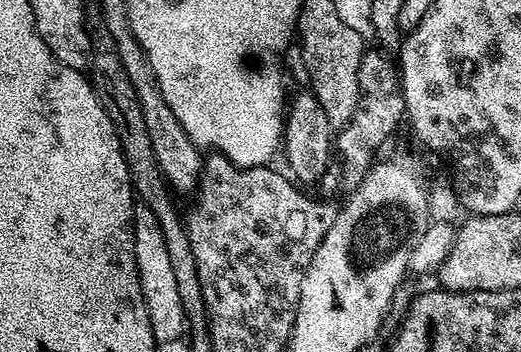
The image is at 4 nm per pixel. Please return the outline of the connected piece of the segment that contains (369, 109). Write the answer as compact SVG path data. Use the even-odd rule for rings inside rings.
M381 49L363 50L360 61L360 97L356 101L356 113L352 113L352 121L348 121L346 127L341 128L336 135L336 155L342 158L342 163L346 166L346 179L350 185L357 185L362 182L362 178L369 173L376 156L374 151L378 151L386 143L386 138L398 127L398 122L406 119L406 102L402 96L402 85L399 72L396 70L396 63L387 52Z

